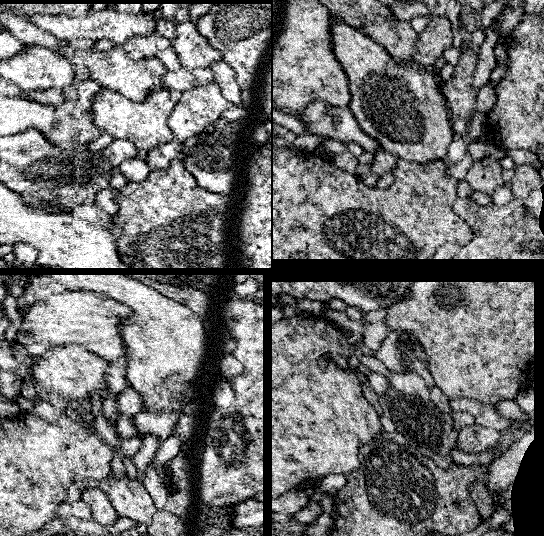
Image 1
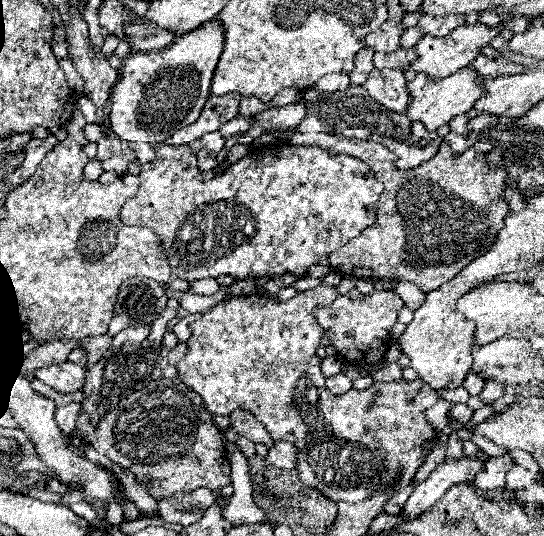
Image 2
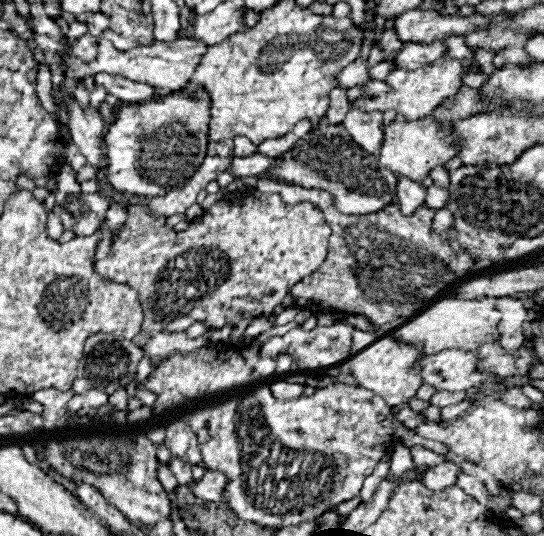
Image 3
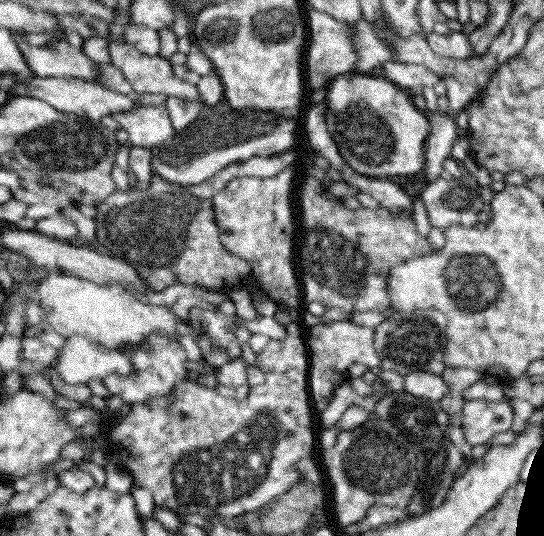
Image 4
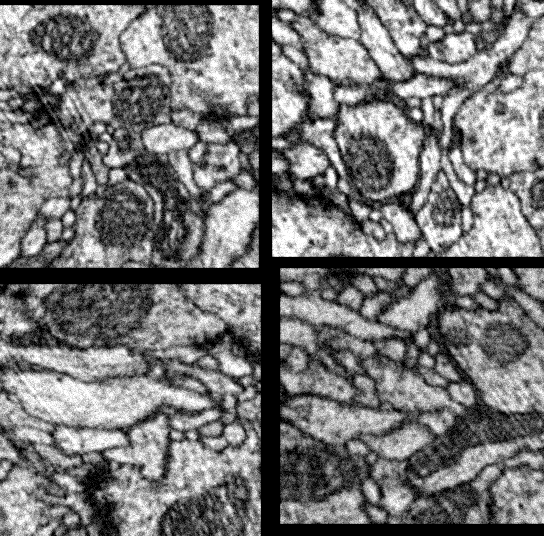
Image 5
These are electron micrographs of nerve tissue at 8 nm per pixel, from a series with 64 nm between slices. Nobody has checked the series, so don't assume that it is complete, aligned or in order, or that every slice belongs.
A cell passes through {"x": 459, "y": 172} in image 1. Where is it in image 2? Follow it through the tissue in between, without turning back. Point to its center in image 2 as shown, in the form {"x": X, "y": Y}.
{"x": 145, "y": 153}

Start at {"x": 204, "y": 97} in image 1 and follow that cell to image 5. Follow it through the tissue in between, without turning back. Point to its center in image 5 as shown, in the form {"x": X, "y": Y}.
{"x": 440, "y": 424}

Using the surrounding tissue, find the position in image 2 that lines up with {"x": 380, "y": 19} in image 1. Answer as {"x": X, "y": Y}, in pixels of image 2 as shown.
{"x": 182, "y": 9}

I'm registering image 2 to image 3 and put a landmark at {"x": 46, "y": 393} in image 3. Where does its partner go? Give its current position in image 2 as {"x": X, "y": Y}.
{"x": 83, "y": 334}

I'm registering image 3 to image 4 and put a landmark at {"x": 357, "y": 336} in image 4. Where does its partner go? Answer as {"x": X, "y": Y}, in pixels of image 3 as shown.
{"x": 159, "y": 360}

